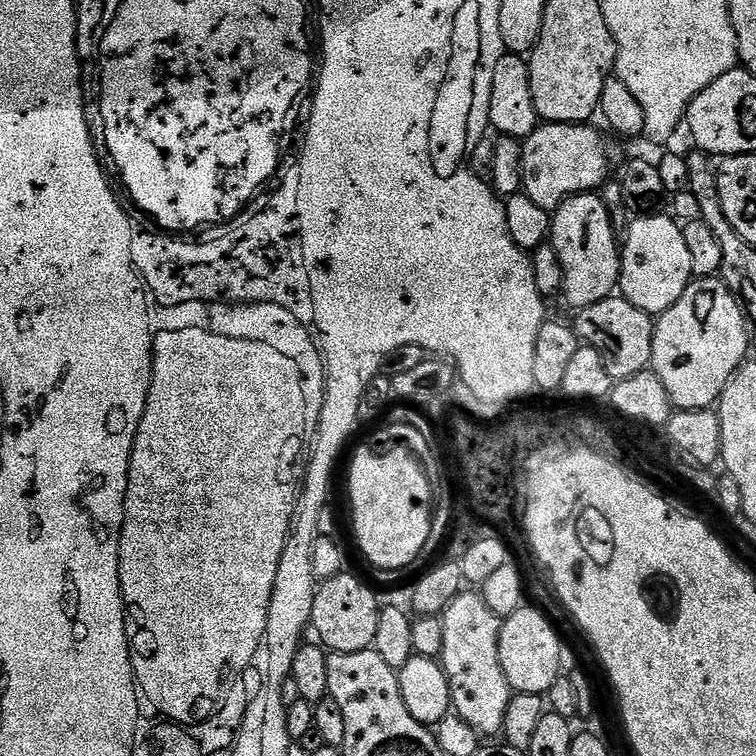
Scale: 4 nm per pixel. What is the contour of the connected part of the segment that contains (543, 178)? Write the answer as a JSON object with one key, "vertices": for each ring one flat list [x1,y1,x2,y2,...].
{"vertices":[[541,123,525,140,522,150,522,192,535,206,555,213,570,196,595,193,609,183,608,171,612,168,612,156,604,136,591,123,550,124]]}

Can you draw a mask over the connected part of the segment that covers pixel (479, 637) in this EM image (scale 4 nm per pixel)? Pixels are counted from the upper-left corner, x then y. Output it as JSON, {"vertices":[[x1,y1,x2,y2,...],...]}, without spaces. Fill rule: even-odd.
{"vertices":[[464,590,449,602,442,613,444,625,444,641,442,642,442,654,438,657,444,666,444,673,450,682,450,694,452,695,452,707,455,715,461,716,481,737,499,737,504,731,504,719,506,710,510,706,514,695,512,687,508,685,506,674,502,670,502,662,498,654,498,642,500,641,501,617,490,610,490,606,484,601,483,595,476,590]]}

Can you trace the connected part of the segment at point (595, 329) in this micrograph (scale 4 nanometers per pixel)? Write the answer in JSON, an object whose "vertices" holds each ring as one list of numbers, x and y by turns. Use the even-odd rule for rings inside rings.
{"vertices":[[623,295,607,296,602,302,592,304,589,308,581,308,575,313,574,327,576,335,587,347,598,350,602,354,602,362,612,375,613,381,622,381,634,374,645,371,652,362,652,347,654,346,653,317,647,312,638,310]]}

